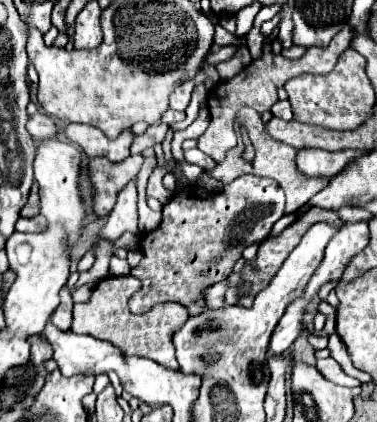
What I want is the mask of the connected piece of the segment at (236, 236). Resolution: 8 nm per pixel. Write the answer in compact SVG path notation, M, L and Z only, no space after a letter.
M240 176L232 184L224 186L224 192L206 192L200 186L188 186L182 192L174 194L162 210L162 224L144 234L140 240L140 250L144 254L142 262L132 268L132 276L142 282L142 290L130 300L132 312L146 312L158 302L178 302L188 308L190 314L200 314L204 302L200 292L220 280L224 280L234 262L242 256L242 250L252 242L262 242L268 238L274 222L284 214L285 195L274 180L260 176Z

